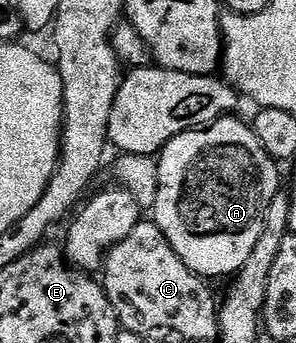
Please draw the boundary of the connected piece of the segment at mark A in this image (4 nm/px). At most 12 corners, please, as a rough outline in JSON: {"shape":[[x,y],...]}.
{"shape":[[227,115],[157,154],[152,220],[203,279],[237,274],[279,166]]}

